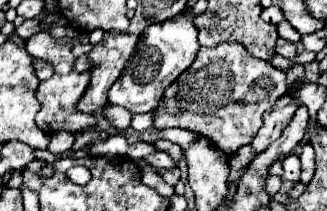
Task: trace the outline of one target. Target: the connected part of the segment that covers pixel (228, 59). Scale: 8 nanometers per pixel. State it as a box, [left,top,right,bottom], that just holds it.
[154,42,286,154]

